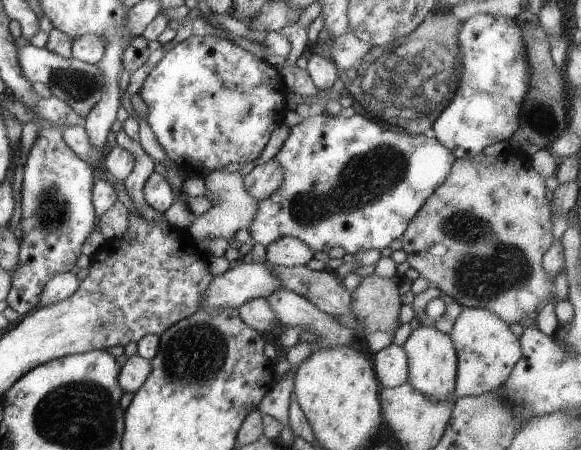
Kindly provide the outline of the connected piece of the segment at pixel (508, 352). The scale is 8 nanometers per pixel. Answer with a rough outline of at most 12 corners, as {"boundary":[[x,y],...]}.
{"boundary":[[484,308],[462,309],[448,334],[456,398],[499,387],[518,337]]}

